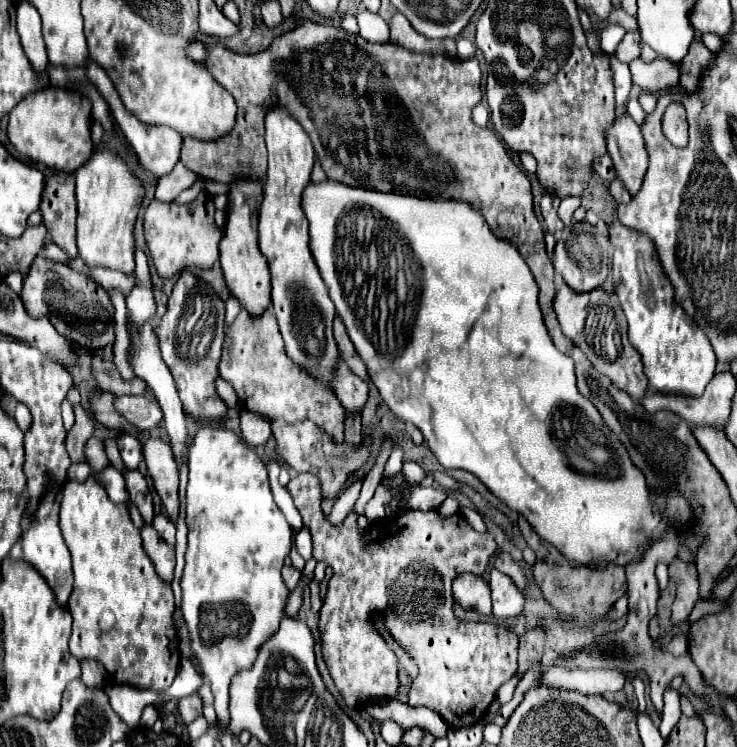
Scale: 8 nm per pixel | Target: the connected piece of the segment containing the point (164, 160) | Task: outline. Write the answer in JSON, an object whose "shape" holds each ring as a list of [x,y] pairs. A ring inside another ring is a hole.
{"shape":[[[89,60],[87,66],[85,66],[85,70],[87,70],[89,80],[99,88],[101,96],[107,100],[107,104],[109,104],[109,108],[111,108],[111,112],[113,112],[115,122],[119,124],[119,128],[121,128],[123,136],[127,138],[127,142],[129,142],[129,144],[133,146],[133,150],[137,152],[141,164],[143,164],[149,172],[153,172],[153,174],[157,174],[157,176],[169,174],[169,172],[173,170],[173,166],[177,164],[177,160],[179,160],[179,150],[181,150],[181,142],[183,142],[183,138],[179,136],[179,132],[175,132],[175,130],[171,130],[171,128],[165,128],[165,126],[147,126],[147,124],[139,122],[137,118],[133,118],[133,116],[123,108],[123,102],[119,100],[119,94],[115,92],[113,82],[109,80],[107,72],[105,72],[101,66],[97,66],[95,62]]]}

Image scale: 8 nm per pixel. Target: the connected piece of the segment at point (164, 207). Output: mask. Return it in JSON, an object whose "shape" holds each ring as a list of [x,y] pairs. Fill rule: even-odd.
{"shape":[[[203,192],[197,200],[185,206],[179,206],[175,202],[165,204],[159,200],[153,200],[147,206],[145,220],[143,220],[145,242],[153,266],[161,278],[171,278],[191,266],[199,266],[203,270],[213,266],[213,262],[219,258],[217,246],[221,240],[221,230],[215,226],[213,214],[215,214],[213,196],[207,192]]]}

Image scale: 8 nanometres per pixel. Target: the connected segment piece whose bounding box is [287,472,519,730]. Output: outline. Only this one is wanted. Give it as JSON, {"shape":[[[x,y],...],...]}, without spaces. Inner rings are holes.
{"shape":[[[307,472],[295,474],[289,480],[287,490],[291,492],[295,508],[301,512],[303,522],[313,536],[315,560],[327,562],[333,568],[333,576],[327,584],[323,608],[319,612],[319,632],[321,632],[323,658],[347,706],[359,708],[359,706],[365,706],[365,702],[375,698],[389,700],[397,696],[397,686],[399,686],[397,658],[369,622],[369,614],[379,612],[383,616],[385,628],[391,634],[397,630],[403,630],[405,634],[409,624],[413,624],[413,648],[405,648],[405,652],[417,658],[419,674],[411,684],[407,704],[413,708],[425,706],[437,712],[449,724],[451,730],[459,730],[483,720],[499,686],[505,684],[509,678],[513,678],[517,672],[519,638],[515,632],[489,622],[457,620],[451,608],[453,606],[451,584],[459,574],[465,574],[465,572],[485,574],[491,558],[497,552],[497,544],[493,536],[489,532],[487,534],[475,532],[461,514],[443,518],[435,510],[429,510],[429,512],[405,510],[393,518],[387,518],[385,522],[381,522],[381,526],[375,526],[373,530],[369,530],[369,536],[367,534],[363,536],[359,534],[355,512],[351,512],[339,528],[331,526],[323,516],[321,508],[315,510],[315,496],[309,494],[309,490],[305,490],[303,484],[313,484],[313,482],[307,482]]]}

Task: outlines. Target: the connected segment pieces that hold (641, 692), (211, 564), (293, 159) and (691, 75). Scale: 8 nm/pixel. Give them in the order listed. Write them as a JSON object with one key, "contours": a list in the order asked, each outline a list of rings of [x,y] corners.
{"contours":[[[[633,678],[633,688],[635,688],[635,694],[637,694],[638,700],[637,710],[641,713],[645,713],[646,712],[645,684],[641,682],[641,678]]],[[[204,426],[195,434],[193,442],[191,442],[191,448],[189,448],[189,484],[187,484],[187,496],[185,496],[185,514],[187,514],[187,528],[189,528],[189,534],[187,534],[187,552],[185,552],[185,568],[183,568],[183,576],[181,576],[181,592],[183,592],[183,618],[189,626],[189,634],[191,634],[191,648],[195,652],[195,658],[199,660],[199,664],[203,666],[203,672],[205,672],[205,678],[209,680],[211,684],[211,690],[213,690],[213,696],[215,696],[214,709],[217,716],[219,716],[219,726],[225,728],[229,721],[229,682],[231,678],[235,676],[235,672],[239,670],[245,670],[245,668],[251,668],[255,658],[257,658],[257,650],[259,646],[271,636],[277,632],[279,628],[279,620],[285,616],[285,602],[287,602],[287,596],[289,596],[289,590],[287,586],[283,584],[283,578],[281,578],[281,568],[283,568],[283,560],[285,556],[291,552],[291,536],[293,536],[293,530],[291,526],[287,524],[283,512],[279,512],[273,496],[271,496],[271,488],[269,488],[269,478],[267,478],[267,468],[265,464],[261,462],[261,458],[255,454],[255,450],[251,446],[247,446],[235,432],[226,429],[225,427],[212,427]]],[[[287,108],[269,110],[265,116],[265,136],[269,168],[263,182],[263,202],[259,208],[259,250],[267,258],[271,272],[271,306],[285,340],[287,354],[315,378],[331,384],[339,348],[333,338],[331,322],[335,306],[321,280],[309,250],[309,222],[301,210],[301,192],[311,180],[315,162],[313,144],[301,124]]],[[[693,40],[689,46],[687,56],[679,62],[679,84],[685,92],[693,92],[697,88],[697,82],[701,78],[703,68],[709,64],[713,58],[713,52],[709,52],[701,40]]]]}

